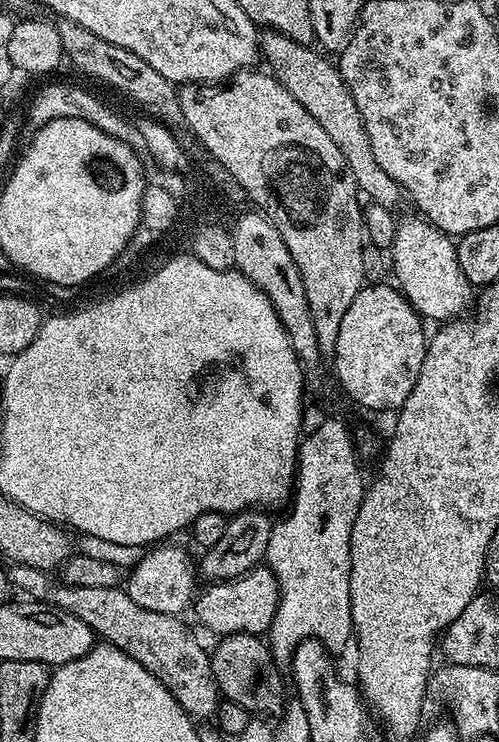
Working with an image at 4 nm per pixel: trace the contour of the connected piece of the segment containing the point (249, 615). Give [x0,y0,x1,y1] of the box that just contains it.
[194,566,280,636]

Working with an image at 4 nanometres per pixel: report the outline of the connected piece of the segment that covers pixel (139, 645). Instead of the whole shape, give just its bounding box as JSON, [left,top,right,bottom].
[10,564,222,722]

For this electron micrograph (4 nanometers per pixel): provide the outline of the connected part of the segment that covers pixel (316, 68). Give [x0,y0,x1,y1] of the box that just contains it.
[260,31,402,209]

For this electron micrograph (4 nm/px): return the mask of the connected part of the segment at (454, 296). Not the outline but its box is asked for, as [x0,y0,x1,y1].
[390,214,474,322]

